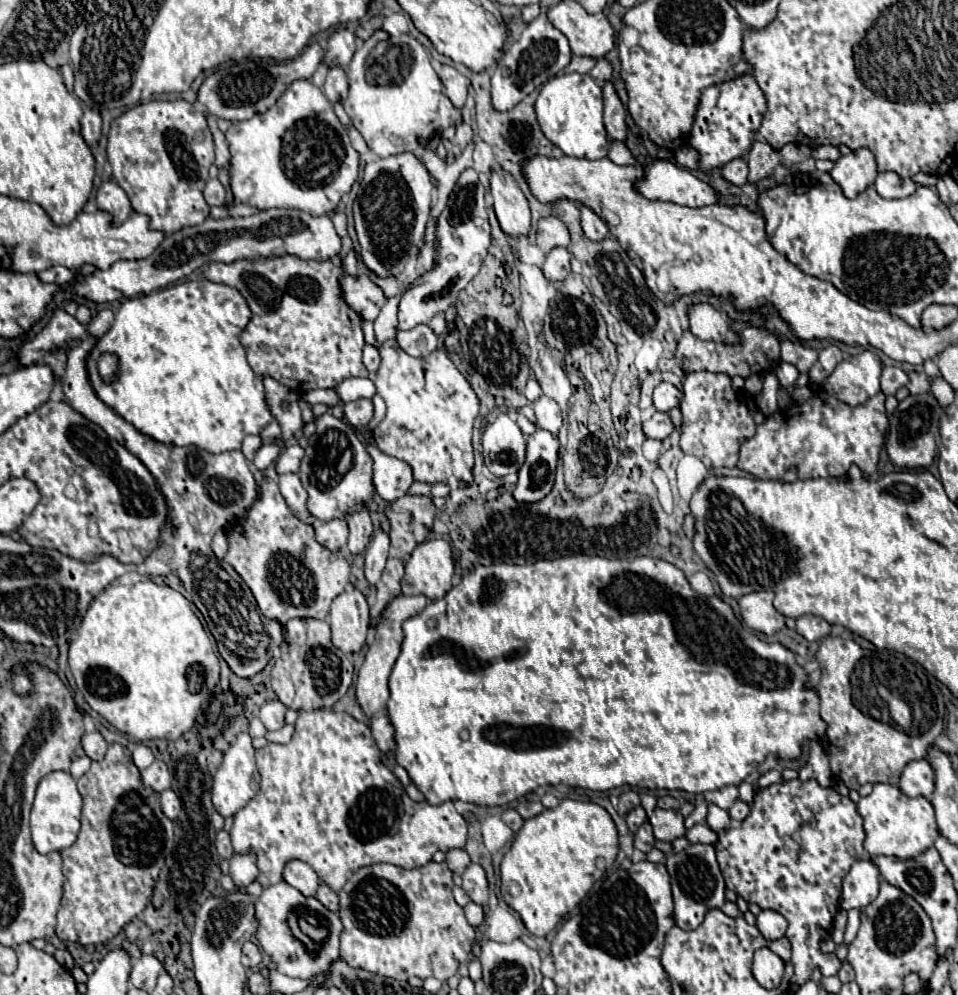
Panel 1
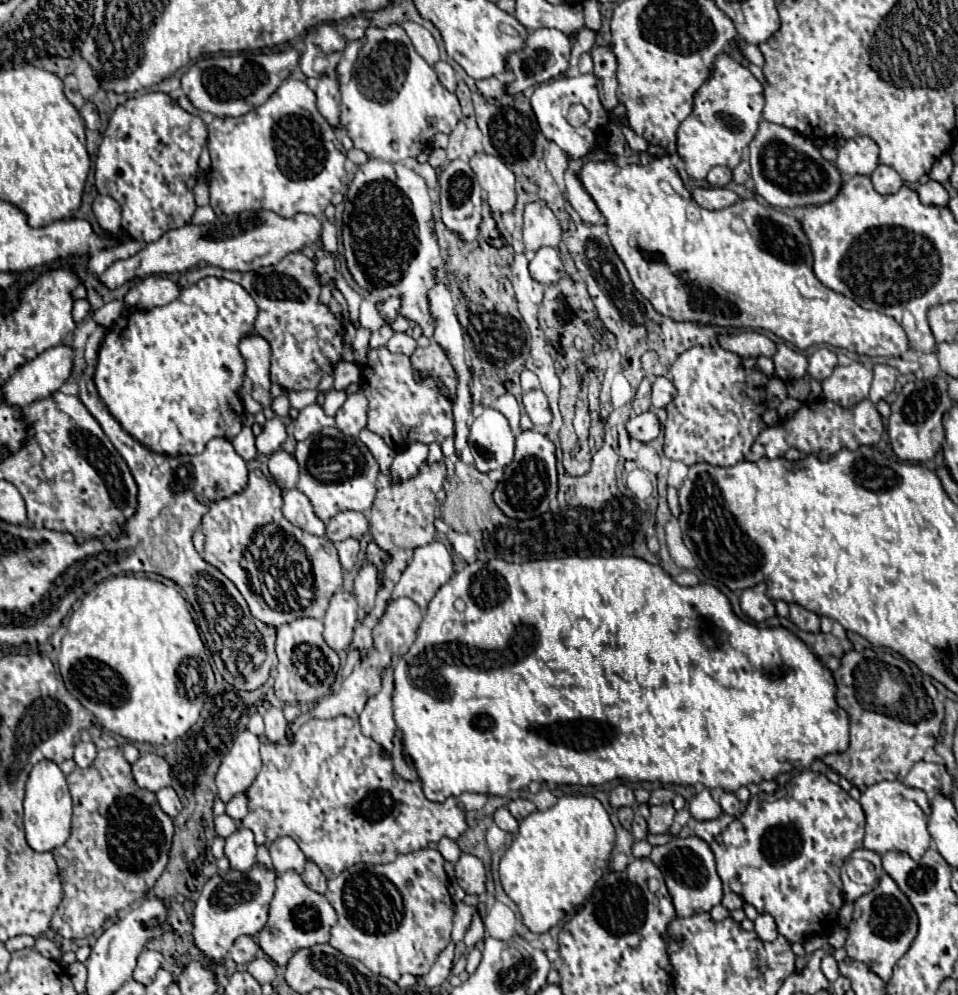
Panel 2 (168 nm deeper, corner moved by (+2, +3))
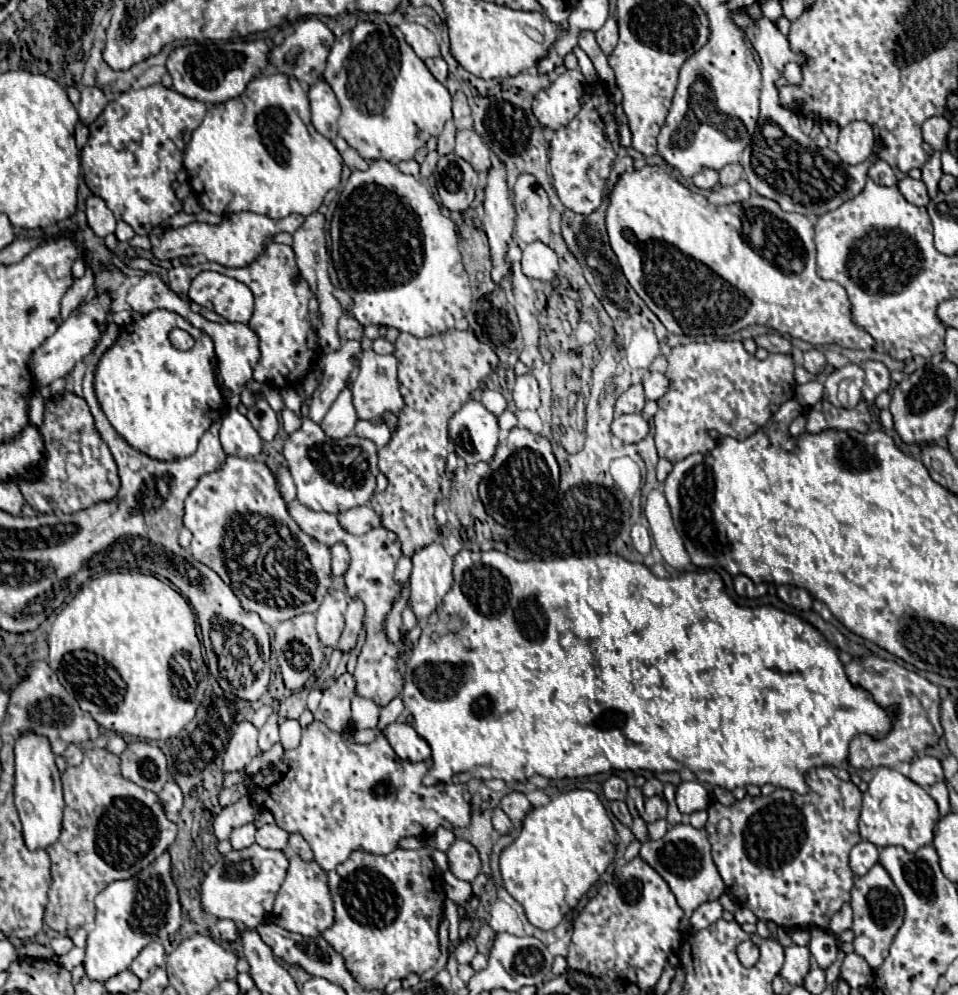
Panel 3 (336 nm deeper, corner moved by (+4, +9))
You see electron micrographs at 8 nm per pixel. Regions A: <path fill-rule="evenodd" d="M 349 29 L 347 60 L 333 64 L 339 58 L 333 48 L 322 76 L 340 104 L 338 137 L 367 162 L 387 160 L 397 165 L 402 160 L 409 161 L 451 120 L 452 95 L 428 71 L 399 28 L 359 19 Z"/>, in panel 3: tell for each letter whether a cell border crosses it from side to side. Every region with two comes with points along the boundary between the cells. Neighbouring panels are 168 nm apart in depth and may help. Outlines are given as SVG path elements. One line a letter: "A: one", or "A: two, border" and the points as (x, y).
A: one

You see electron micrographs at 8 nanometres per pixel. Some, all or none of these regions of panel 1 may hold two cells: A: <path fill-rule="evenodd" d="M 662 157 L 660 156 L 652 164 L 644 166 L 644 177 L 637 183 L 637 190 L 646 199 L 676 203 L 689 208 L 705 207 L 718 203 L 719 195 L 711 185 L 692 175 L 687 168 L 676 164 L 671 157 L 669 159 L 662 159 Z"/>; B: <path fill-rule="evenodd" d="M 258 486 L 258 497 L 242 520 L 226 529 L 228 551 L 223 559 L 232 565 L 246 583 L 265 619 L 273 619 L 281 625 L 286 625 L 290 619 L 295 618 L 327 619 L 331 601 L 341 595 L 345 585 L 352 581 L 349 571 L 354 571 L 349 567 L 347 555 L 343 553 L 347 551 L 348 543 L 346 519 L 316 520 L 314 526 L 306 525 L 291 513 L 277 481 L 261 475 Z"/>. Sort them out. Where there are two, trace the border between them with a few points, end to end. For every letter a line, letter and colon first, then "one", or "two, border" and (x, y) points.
A: one
B: two, border (314, 526), (314, 536), (318, 542), (333, 551), (342, 552)

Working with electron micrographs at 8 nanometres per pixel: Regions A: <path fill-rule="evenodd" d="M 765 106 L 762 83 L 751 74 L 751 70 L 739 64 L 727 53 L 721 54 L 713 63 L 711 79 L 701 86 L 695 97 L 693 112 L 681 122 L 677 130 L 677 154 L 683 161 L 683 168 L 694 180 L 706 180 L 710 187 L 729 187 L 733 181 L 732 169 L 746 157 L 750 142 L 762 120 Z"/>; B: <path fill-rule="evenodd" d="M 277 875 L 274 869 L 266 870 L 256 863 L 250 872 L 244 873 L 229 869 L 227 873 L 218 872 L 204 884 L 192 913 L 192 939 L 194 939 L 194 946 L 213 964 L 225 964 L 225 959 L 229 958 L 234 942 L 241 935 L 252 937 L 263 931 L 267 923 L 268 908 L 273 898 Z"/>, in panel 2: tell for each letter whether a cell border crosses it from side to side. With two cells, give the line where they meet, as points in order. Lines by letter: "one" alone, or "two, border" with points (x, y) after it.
A: two, border (732, 168), (726, 165), (715, 165), (707, 173), (706, 179)
B: one

